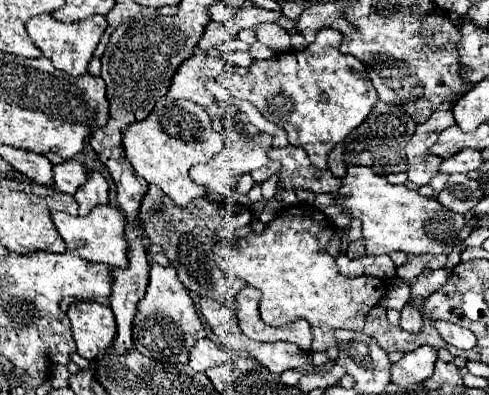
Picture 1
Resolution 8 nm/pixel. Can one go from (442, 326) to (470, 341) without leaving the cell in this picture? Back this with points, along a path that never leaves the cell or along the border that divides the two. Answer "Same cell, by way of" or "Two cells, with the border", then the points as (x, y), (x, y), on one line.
Same cell, by way of (455, 332)

